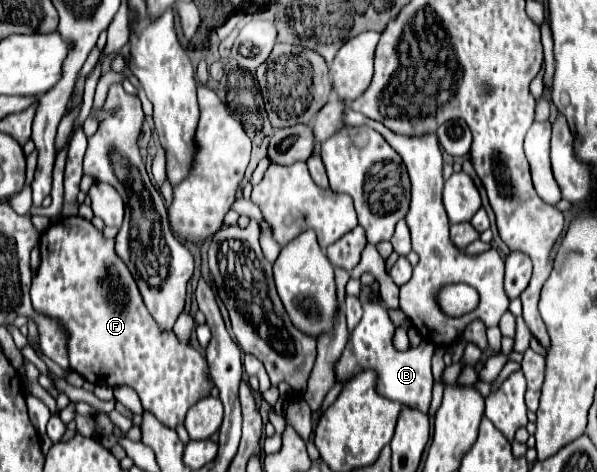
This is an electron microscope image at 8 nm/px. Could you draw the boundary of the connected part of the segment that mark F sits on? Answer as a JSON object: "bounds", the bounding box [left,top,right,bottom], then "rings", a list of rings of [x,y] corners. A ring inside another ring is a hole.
{"bounds":[30,216,214,428],"rings":[[[70,216],[58,220],[42,232],[40,254],[42,262],[32,278],[30,290],[32,304],[38,312],[60,320],[70,332],[70,368],[92,384],[108,388],[130,386],[140,396],[144,410],[152,412],[164,426],[174,428],[176,424],[182,424],[188,408],[200,398],[206,398],[214,388],[212,380],[206,376],[208,364],[198,350],[178,342],[172,332],[162,332],[158,328],[142,302],[130,270],[114,252],[114,240],[104,238],[90,220]]]}

